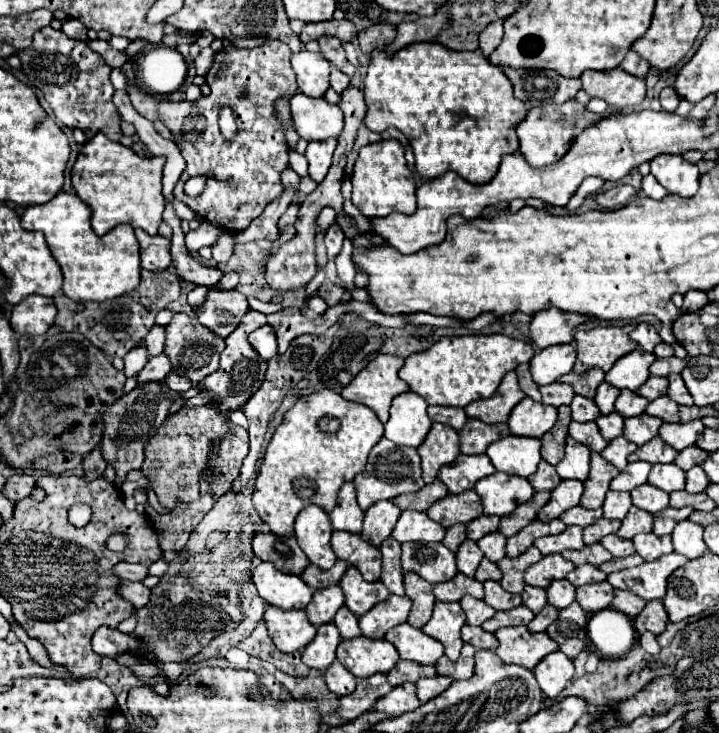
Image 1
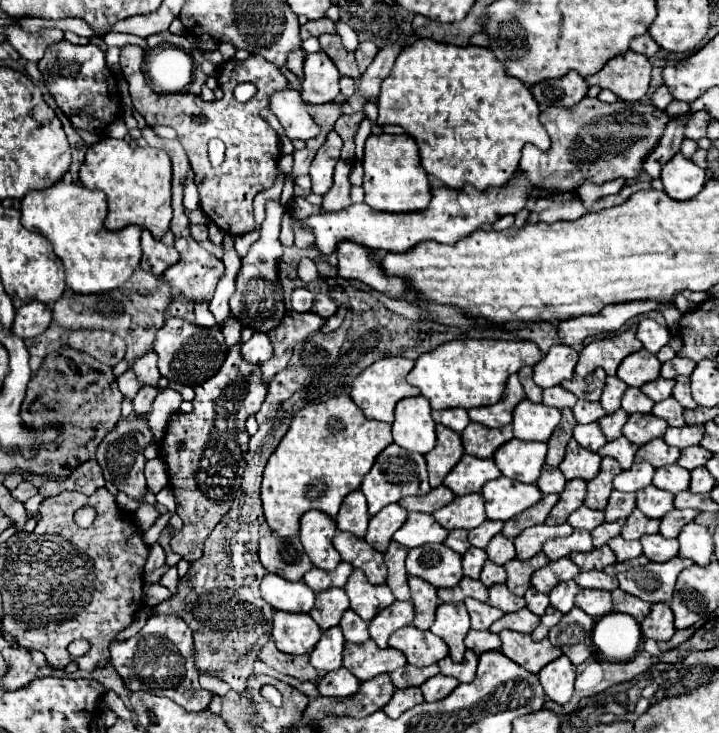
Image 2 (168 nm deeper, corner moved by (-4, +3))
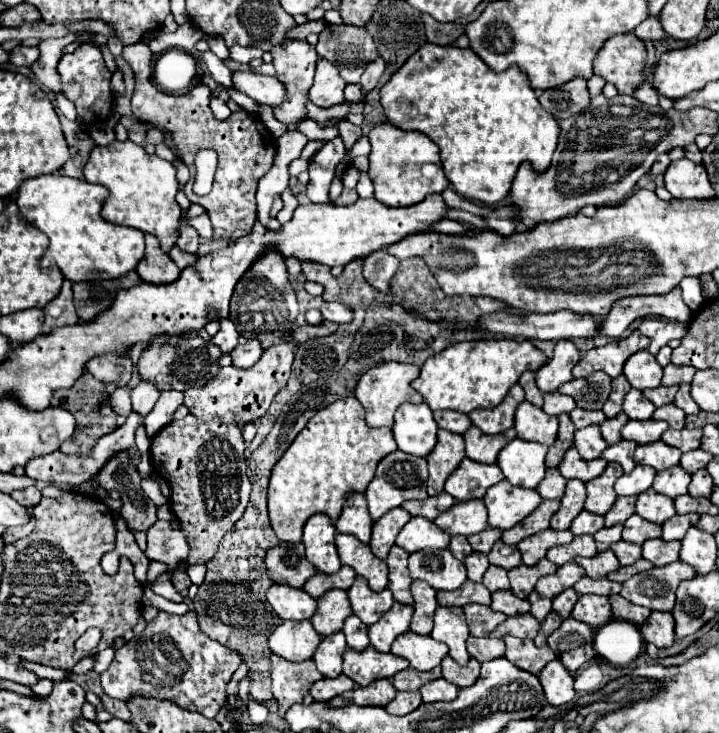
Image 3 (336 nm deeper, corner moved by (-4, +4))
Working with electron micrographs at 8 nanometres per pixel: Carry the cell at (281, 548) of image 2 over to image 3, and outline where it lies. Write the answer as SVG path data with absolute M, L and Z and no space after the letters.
M281 542L267 550L265 556L267 574L277 584L289 584L293 588L301 588L313 574L313 564L305 558L303 544Z

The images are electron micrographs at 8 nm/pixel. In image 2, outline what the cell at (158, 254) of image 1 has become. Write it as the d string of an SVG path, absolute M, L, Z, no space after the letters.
M143 229L141 235L141 247L143 247L143 257L141 257L141 269L149 271L153 275L163 275L163 271L179 261L179 253L175 247L167 247L161 241L155 241L153 235Z

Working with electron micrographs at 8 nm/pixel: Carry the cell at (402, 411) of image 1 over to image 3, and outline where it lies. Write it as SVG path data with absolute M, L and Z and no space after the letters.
M425 402L401 404L395 412L393 434L399 450L425 458L437 442L437 424L431 408Z

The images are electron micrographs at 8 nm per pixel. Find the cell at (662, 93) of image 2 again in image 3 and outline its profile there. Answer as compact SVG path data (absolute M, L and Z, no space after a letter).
M653 84L641 86L641 90L635 92L635 98L641 100L641 102L645 102L647 106L659 106L659 92L655 90Z

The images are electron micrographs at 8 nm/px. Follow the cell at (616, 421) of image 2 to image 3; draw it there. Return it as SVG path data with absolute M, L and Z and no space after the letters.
M621 412L617 414L615 418L607 418L603 424L601 424L601 434L603 438L607 440L607 444L617 444L621 440L621 428L627 424L627 416Z

